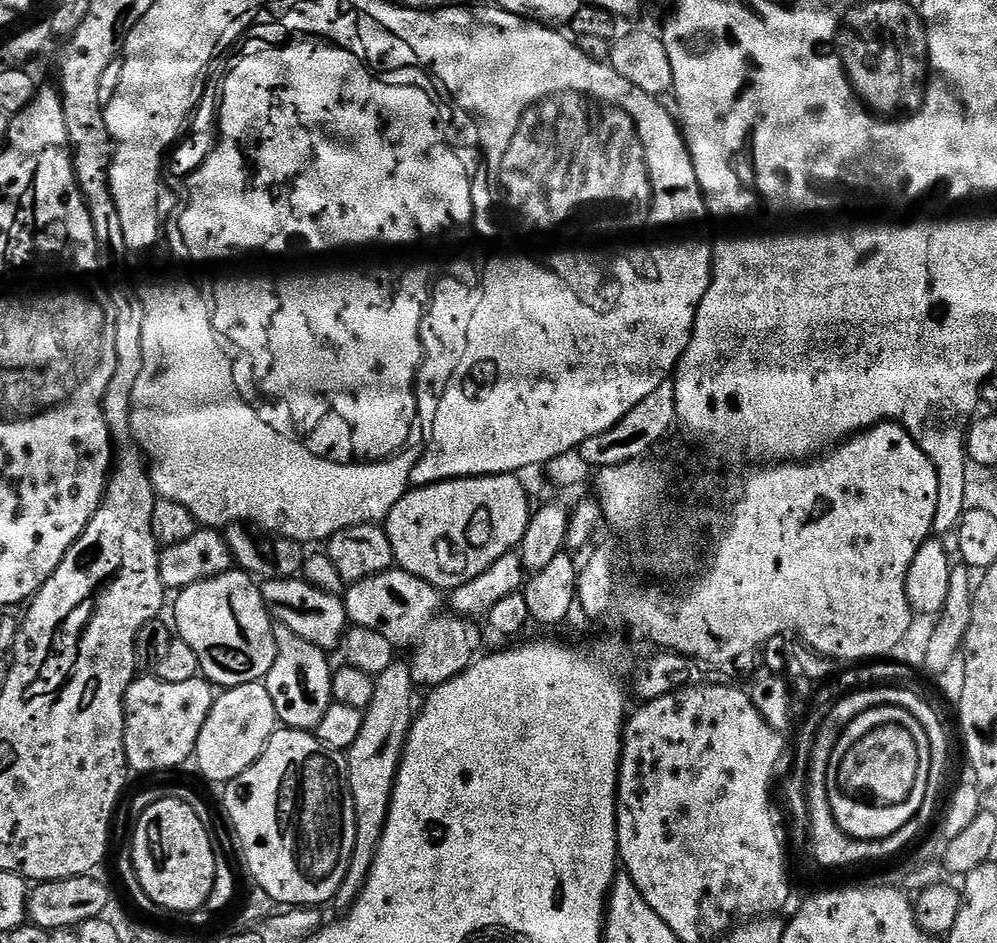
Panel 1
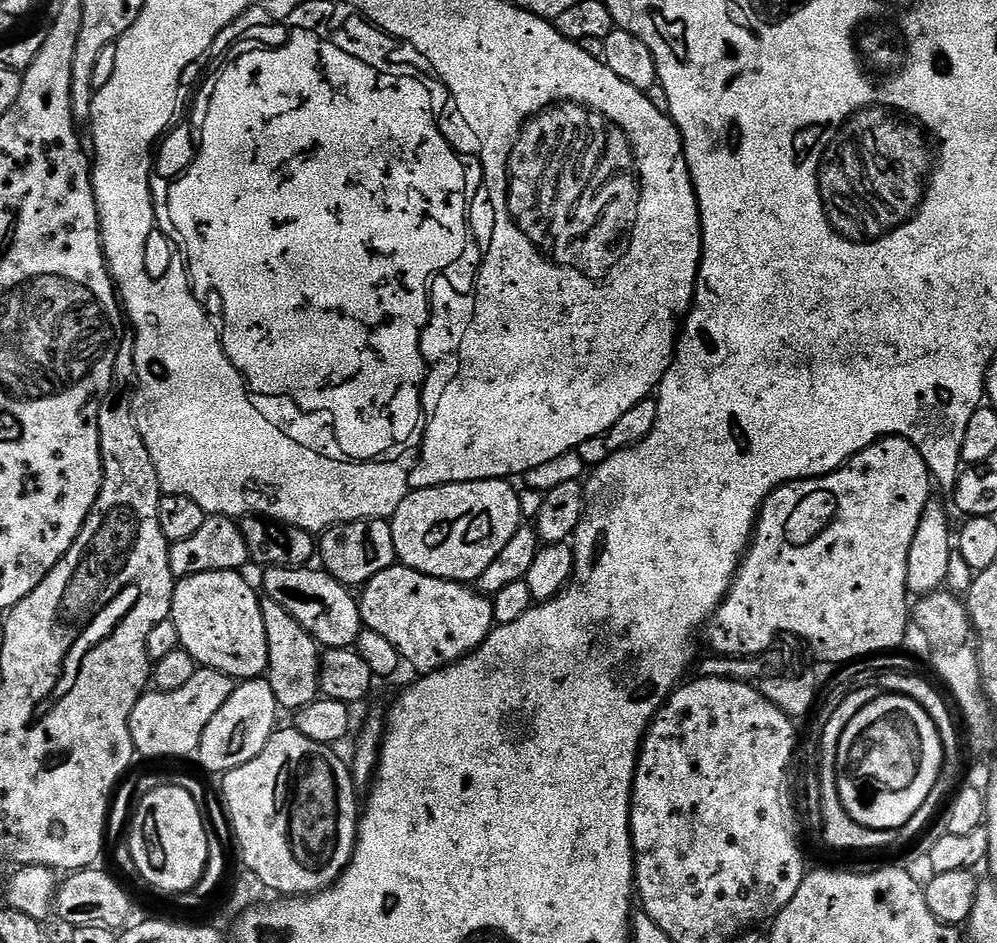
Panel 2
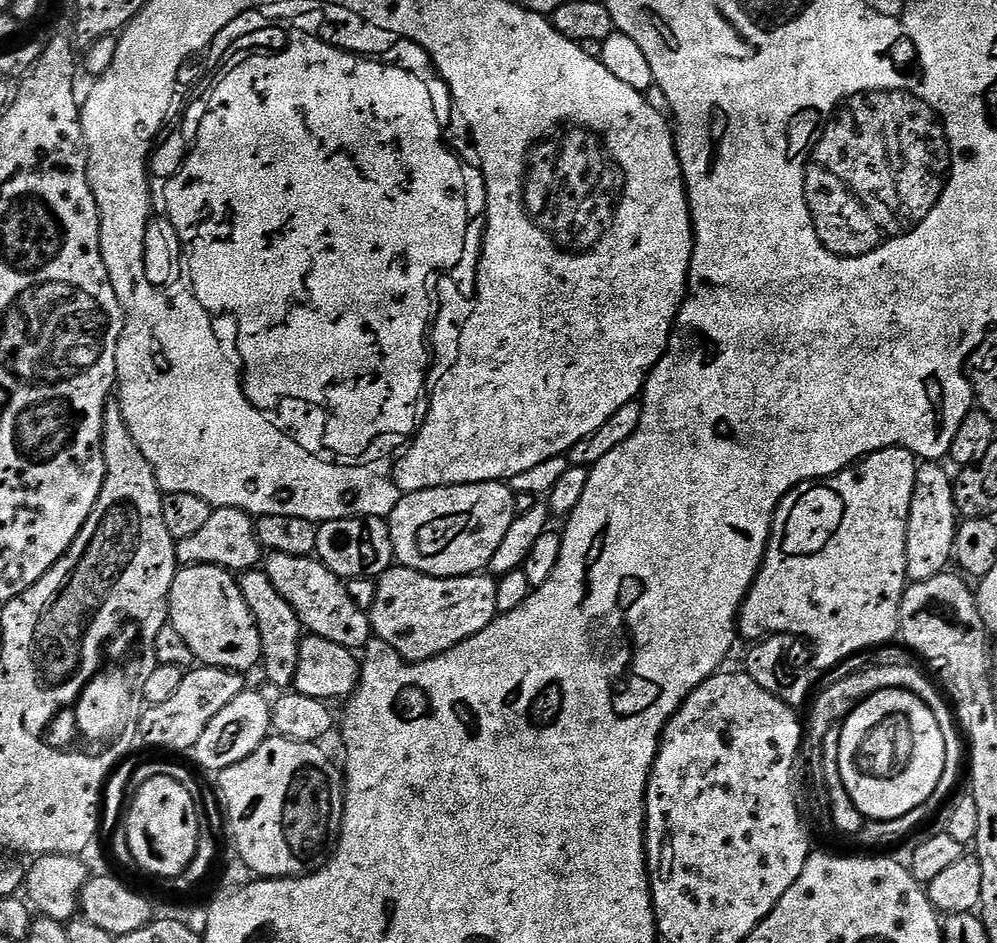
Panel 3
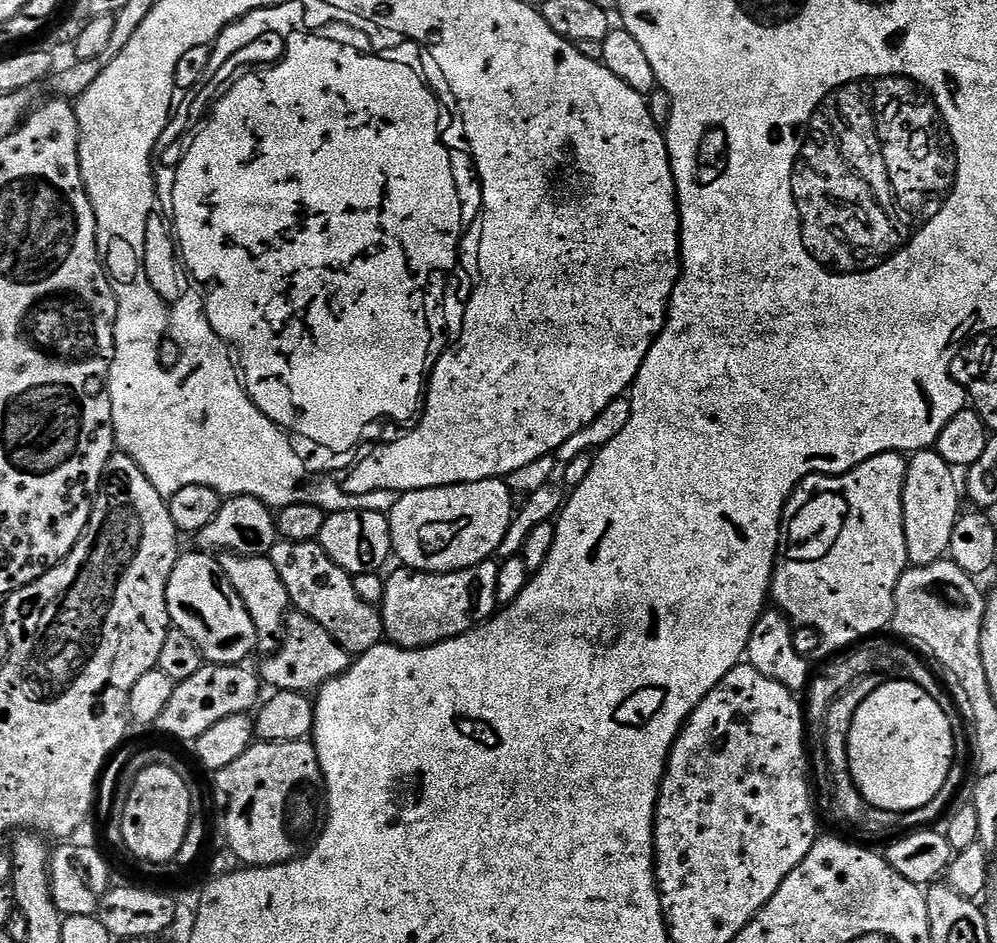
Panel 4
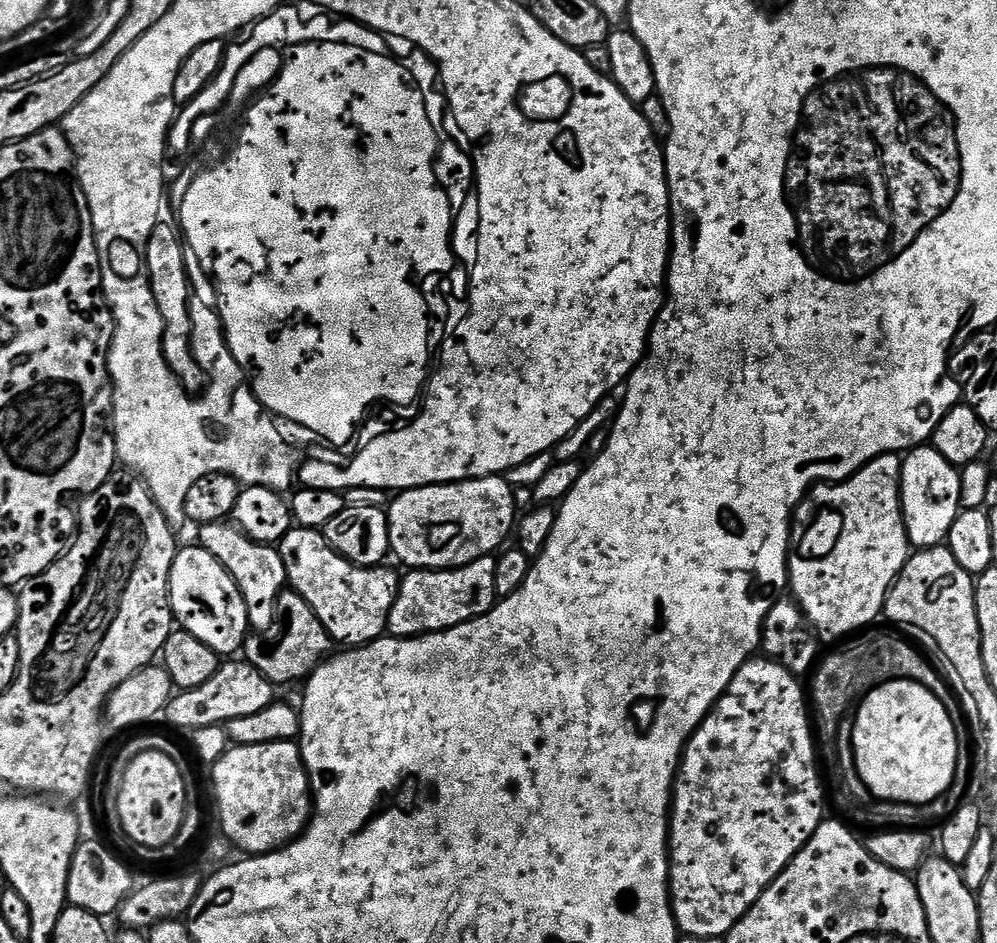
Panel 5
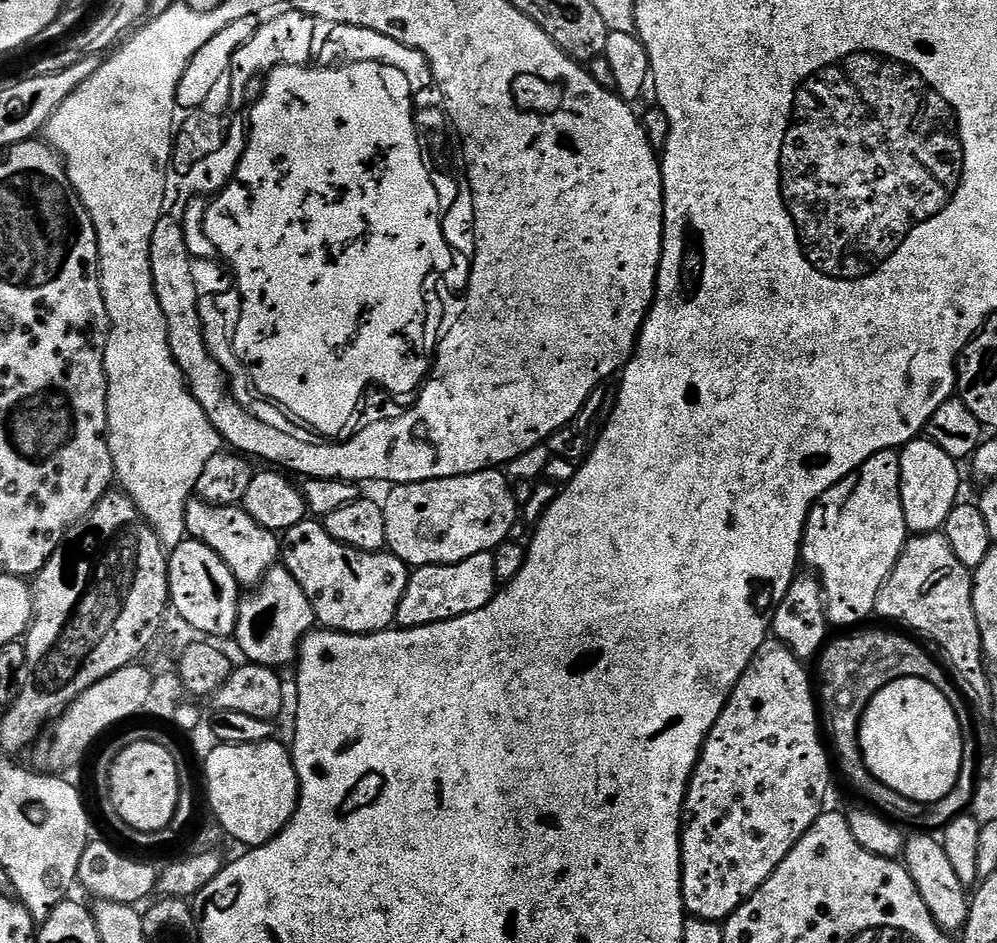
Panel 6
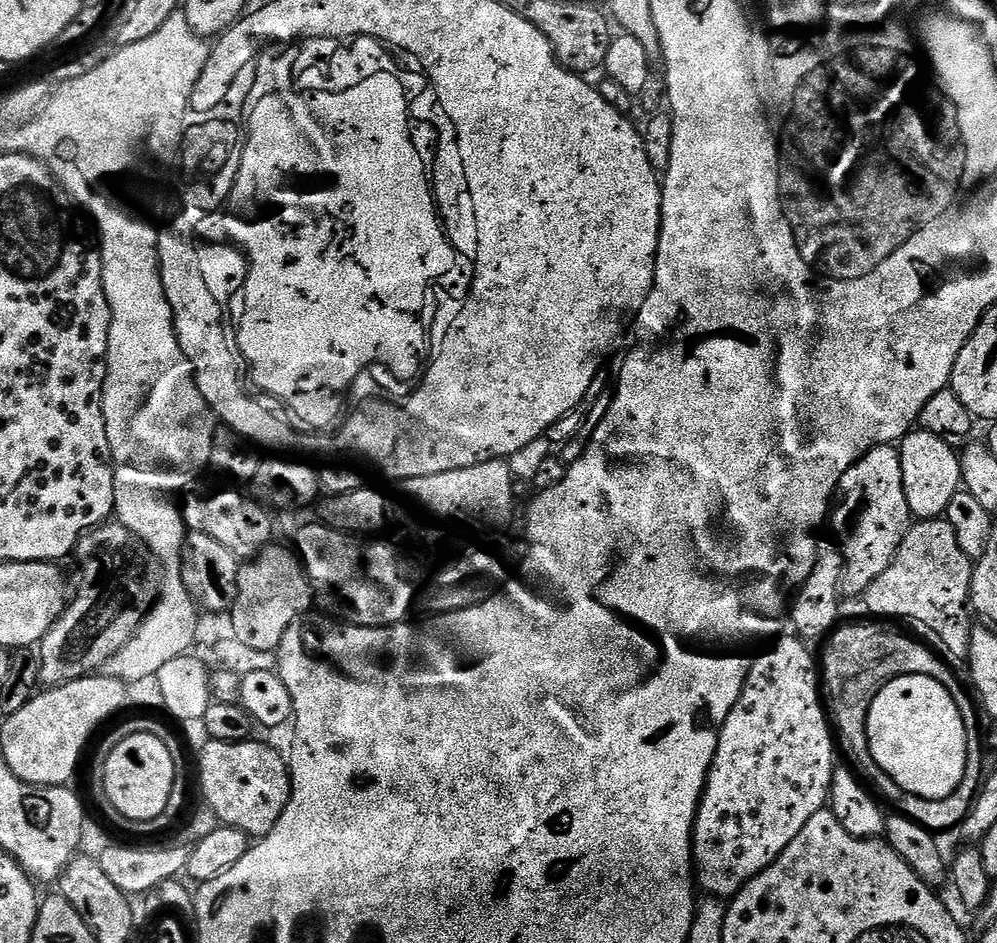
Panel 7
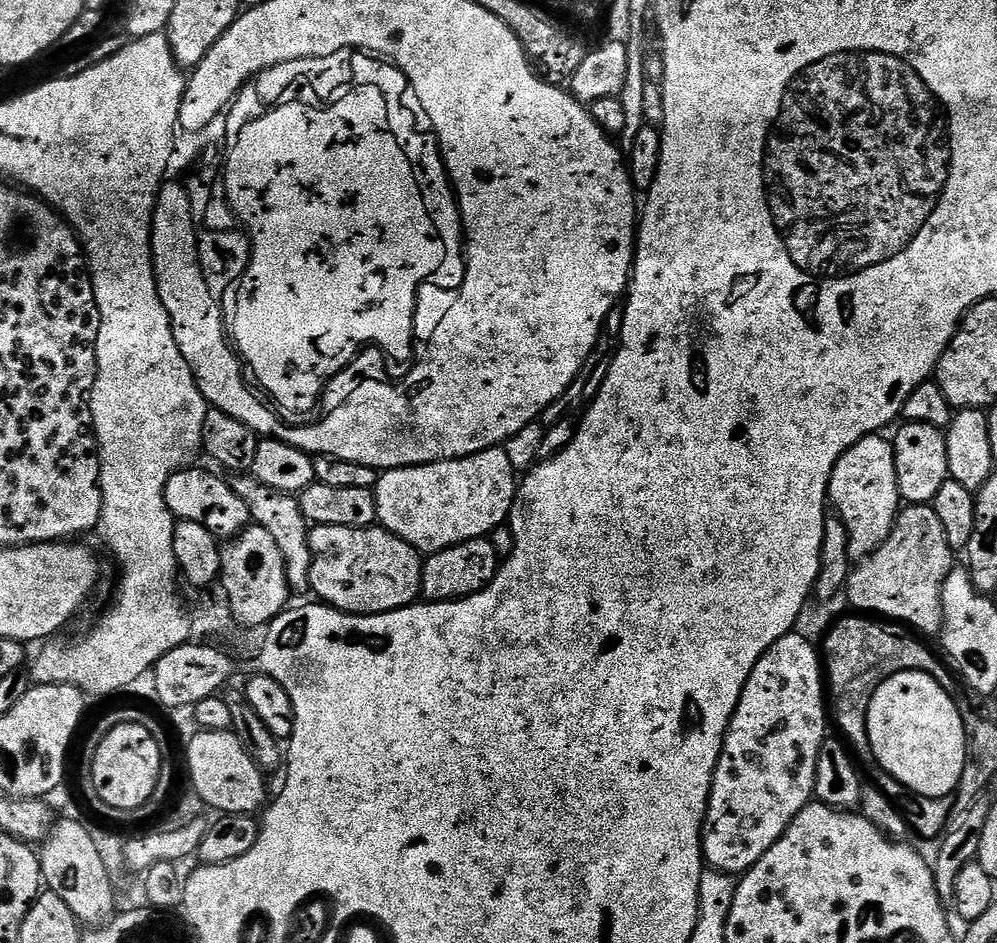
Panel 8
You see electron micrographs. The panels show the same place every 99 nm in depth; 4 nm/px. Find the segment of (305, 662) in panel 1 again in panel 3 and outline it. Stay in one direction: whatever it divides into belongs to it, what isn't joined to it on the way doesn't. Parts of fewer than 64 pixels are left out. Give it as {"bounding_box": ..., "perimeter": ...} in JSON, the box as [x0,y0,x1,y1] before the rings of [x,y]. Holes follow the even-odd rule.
{"bounding_box":[238,570,302,690],"perimeter":[[[262,570],[245,572],[238,580],[242,590],[242,598],[246,598],[246,606],[250,606],[250,614],[258,626],[260,635],[260,655],[262,657],[262,669],[268,675],[268,680],[276,690],[288,690],[295,685],[298,674],[298,652],[302,639],[302,625],[298,614],[274,590],[274,582],[270,582],[268,575]]]}

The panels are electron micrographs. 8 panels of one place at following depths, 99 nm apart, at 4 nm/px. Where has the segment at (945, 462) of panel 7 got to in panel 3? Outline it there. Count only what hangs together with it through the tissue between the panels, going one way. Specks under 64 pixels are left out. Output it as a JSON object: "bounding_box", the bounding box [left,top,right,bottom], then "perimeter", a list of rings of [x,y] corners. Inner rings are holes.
{"bounding_box":[906,462,958,583],"perimeter":[[[924,462],[916,469],[916,485],[914,486],[914,498],[910,506],[910,518],[908,519],[908,533],[906,534],[906,570],[911,583],[926,582],[926,578],[934,578],[945,571],[954,560],[956,551],[956,530],[958,527],[958,513],[955,504],[955,490],[953,477],[948,477],[948,472],[936,462]]]}

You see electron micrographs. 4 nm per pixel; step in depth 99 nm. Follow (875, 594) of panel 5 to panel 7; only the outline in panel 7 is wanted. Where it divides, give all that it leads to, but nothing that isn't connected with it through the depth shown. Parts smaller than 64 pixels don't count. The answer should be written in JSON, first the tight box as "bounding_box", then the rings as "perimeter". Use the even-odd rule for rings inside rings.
{"bounding_box":[830,444,910,598],"perimeter":[[[880,444],[870,449],[857,464],[846,470],[830,505],[830,524],[831,520],[844,562],[843,591],[856,598],[863,597],[870,582],[890,566],[904,533],[910,527],[900,454],[893,445]]]}

